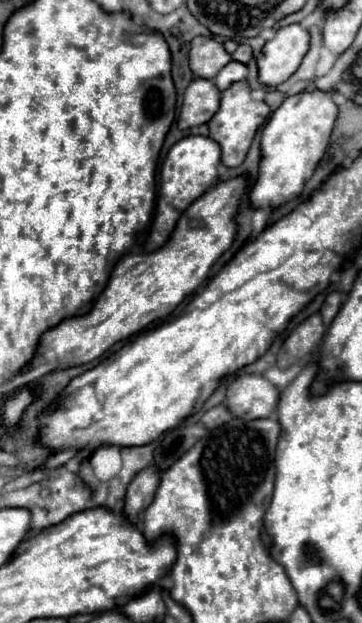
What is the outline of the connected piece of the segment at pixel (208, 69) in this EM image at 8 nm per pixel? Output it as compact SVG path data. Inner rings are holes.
M197 36L191 42L191 52L189 52L189 68L195 76L213 80L217 72L231 62L231 56L225 52L225 48L215 42L213 38Z

